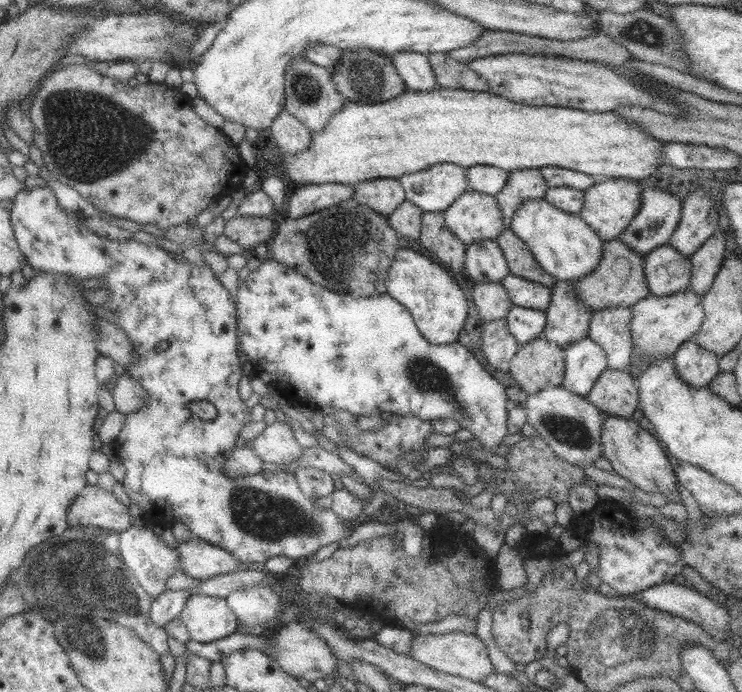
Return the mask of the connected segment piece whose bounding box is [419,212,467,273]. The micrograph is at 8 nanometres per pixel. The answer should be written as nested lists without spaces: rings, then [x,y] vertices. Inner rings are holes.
[[[443,212],[424,213],[421,228],[422,247],[432,252],[440,265],[453,273],[465,269],[467,246],[449,232]]]

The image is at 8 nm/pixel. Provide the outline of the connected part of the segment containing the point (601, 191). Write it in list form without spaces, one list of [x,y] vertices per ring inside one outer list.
[[[610,178],[602,184],[594,184],[584,192],[585,202],[579,218],[582,218],[603,241],[618,239],[628,224],[636,217],[641,206],[642,186],[636,180]]]

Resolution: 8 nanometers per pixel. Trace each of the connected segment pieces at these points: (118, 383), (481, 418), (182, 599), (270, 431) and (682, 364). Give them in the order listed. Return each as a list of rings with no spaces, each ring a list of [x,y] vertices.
[[[128,373],[115,379],[112,393],[116,411],[126,415],[142,408],[142,405],[148,401],[148,394],[142,388],[142,384],[138,384]]]
[[[262,260],[262,265],[258,270],[252,271],[246,279],[238,281],[238,299],[235,305],[237,308],[237,338],[239,348],[244,350],[248,356],[248,361],[252,365],[263,366],[272,376],[273,387],[289,401],[289,405],[313,406],[320,408],[322,406],[331,406],[335,410],[346,410],[354,415],[372,417],[373,415],[412,414],[418,416],[420,420],[456,420],[460,428],[466,428],[472,432],[477,442],[485,446],[496,446],[501,444],[502,439],[508,433],[508,411],[510,400],[508,399],[507,387],[492,376],[482,364],[476,359],[474,353],[470,352],[466,346],[459,341],[452,344],[432,344],[422,337],[411,312],[402,306],[395,298],[392,298],[387,292],[368,297],[353,297],[346,293],[340,294],[332,292],[324,286],[314,284],[306,276],[298,274],[293,269],[279,264],[276,260]]]
[[[164,590],[158,598],[153,599],[150,618],[156,626],[166,626],[170,620],[179,618],[186,601],[190,597],[189,590]]]
[[[280,420],[268,425],[253,440],[254,445],[251,448],[254,448],[254,452],[270,468],[295,462],[306,449],[296,442],[291,425]]]
[[[694,339],[681,344],[673,358],[680,378],[694,388],[708,387],[721,371],[720,356],[698,346]]]

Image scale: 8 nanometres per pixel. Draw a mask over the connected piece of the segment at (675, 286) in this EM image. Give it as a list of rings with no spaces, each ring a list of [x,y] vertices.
[[[669,244],[652,250],[644,258],[644,274],[650,295],[670,296],[689,288],[692,279],[691,260],[682,257]]]

